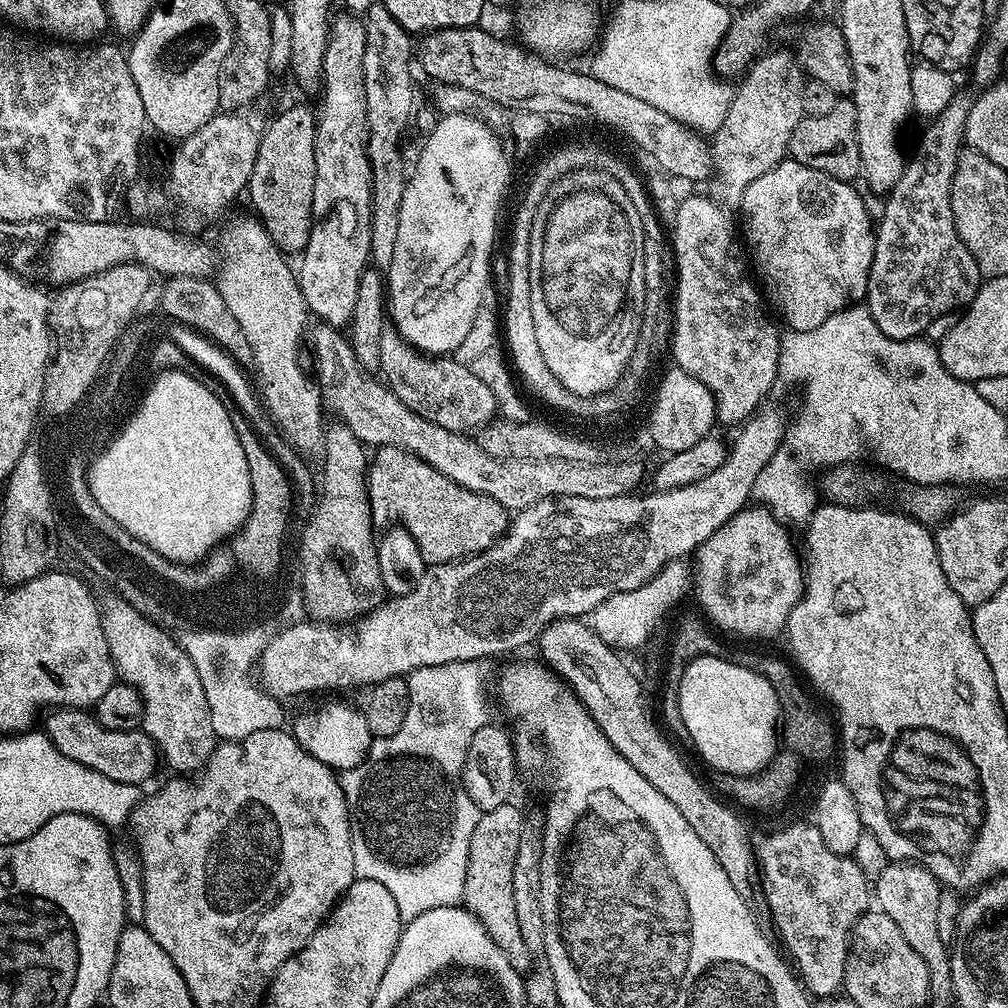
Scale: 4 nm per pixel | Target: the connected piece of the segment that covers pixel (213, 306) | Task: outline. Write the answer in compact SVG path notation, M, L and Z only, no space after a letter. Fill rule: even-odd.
M174 276L165 279L163 284L164 289L160 292L160 308L169 316L169 321L182 323L186 327L192 328L204 337L207 337L213 343L222 347L237 362L252 360L249 342L246 342L246 337L242 334L242 329L237 319L234 318L232 311L226 306L226 302L222 302L222 294L211 279L198 276Z

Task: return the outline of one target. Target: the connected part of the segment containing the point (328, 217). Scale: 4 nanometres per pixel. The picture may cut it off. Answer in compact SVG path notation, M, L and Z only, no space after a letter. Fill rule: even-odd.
M337 15L331 21L326 54L322 58L322 95L314 134L314 202L310 238L299 257L298 279L307 311L337 330L351 325L358 278L370 264L372 224L372 174L367 156L368 122L363 55L366 53L364 21L359 15Z

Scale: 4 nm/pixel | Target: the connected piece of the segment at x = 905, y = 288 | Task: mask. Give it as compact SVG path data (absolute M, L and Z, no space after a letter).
M958 94L920 136L916 153L907 157L898 182L887 193L884 213L878 216L874 262L868 279L866 307L879 329L895 340L915 339L934 317L963 309L976 297L982 277L980 267L958 232L952 209L952 183L964 144L964 123L972 100Z

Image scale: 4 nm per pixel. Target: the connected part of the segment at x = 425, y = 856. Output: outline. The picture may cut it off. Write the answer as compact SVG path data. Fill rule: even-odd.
M458 660L454 664L438 664L426 666L409 672L406 679L410 690L410 706L406 710L406 722L394 734L373 739L368 747L368 756L356 768L349 768L340 776L340 785L348 803L348 817L352 823L352 845L354 846L354 870L357 877L364 880L382 882L386 890L394 897L398 905L401 921L407 922L418 918L418 914L426 914L426 910L441 908L447 904L459 905L464 898L466 884L466 862L470 854L470 838L474 834L474 826L478 826L482 809L476 805L474 798L464 788L464 751L470 746L470 738L482 727L489 723L488 692L484 683L488 680L485 665L479 660Z

